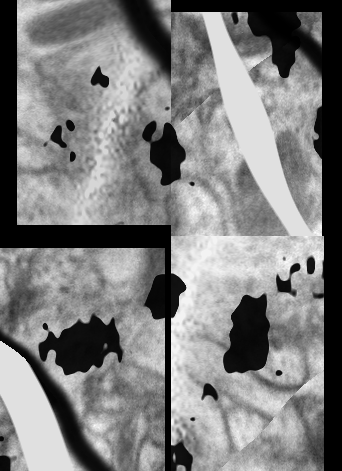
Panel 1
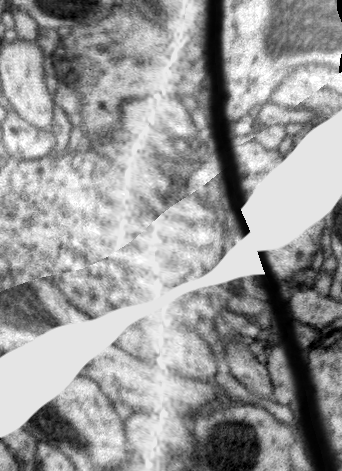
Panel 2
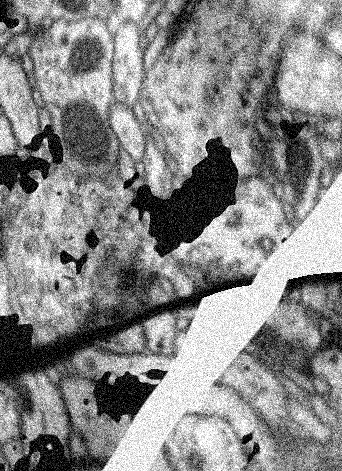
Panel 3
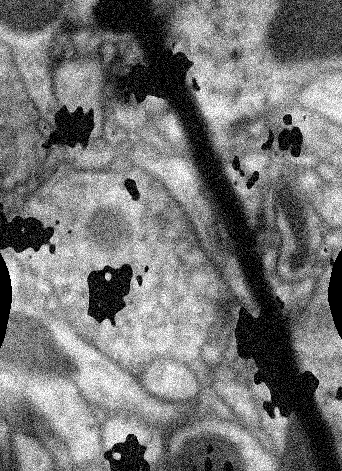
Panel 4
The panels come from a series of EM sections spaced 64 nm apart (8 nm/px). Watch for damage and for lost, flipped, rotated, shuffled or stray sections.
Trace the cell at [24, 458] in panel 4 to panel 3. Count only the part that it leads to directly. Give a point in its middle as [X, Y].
[5, 422]

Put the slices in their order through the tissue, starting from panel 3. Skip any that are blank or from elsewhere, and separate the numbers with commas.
3, 1, 2, 4

